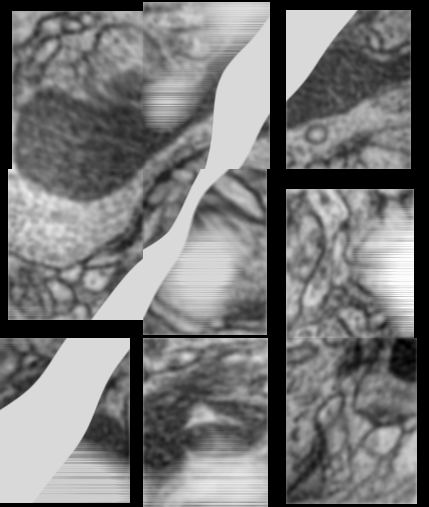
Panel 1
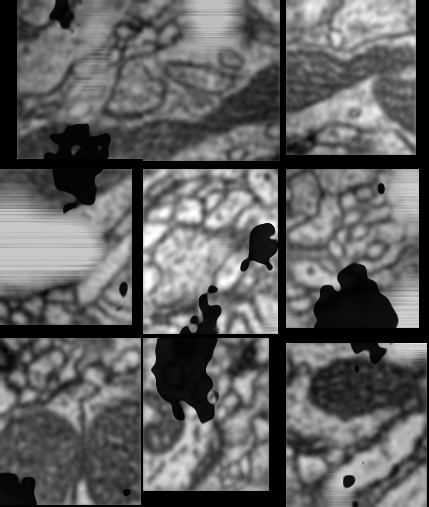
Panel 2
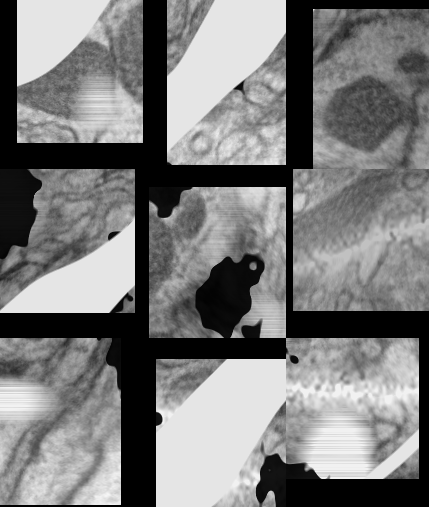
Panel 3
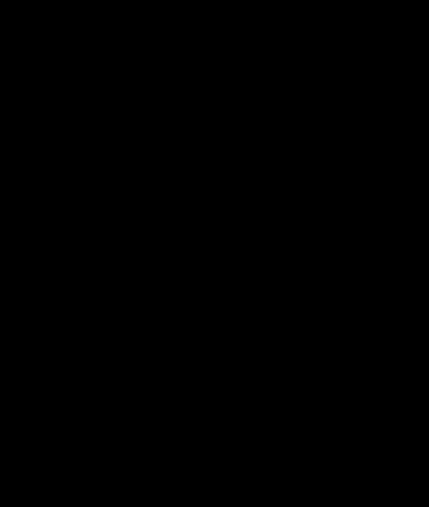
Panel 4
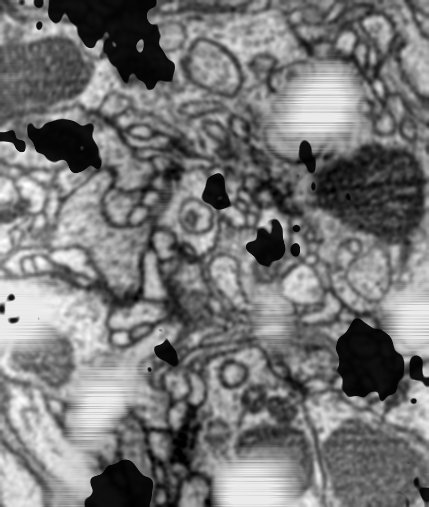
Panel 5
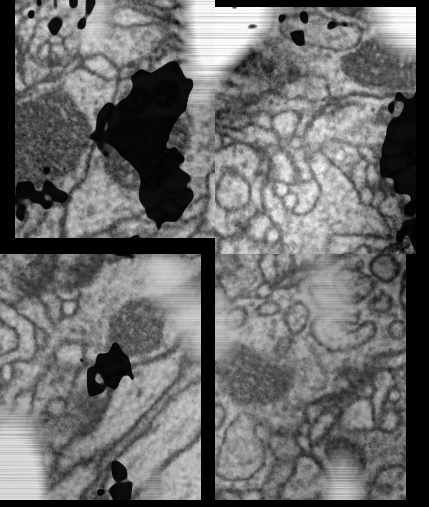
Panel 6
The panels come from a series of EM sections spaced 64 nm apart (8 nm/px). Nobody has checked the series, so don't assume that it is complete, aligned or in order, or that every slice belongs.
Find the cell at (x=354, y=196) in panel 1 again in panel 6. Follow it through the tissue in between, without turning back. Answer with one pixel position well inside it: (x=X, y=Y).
(x=308, y=192)

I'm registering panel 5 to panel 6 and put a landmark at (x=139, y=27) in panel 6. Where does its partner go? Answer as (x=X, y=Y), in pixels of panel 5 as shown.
(x=286, y=339)

